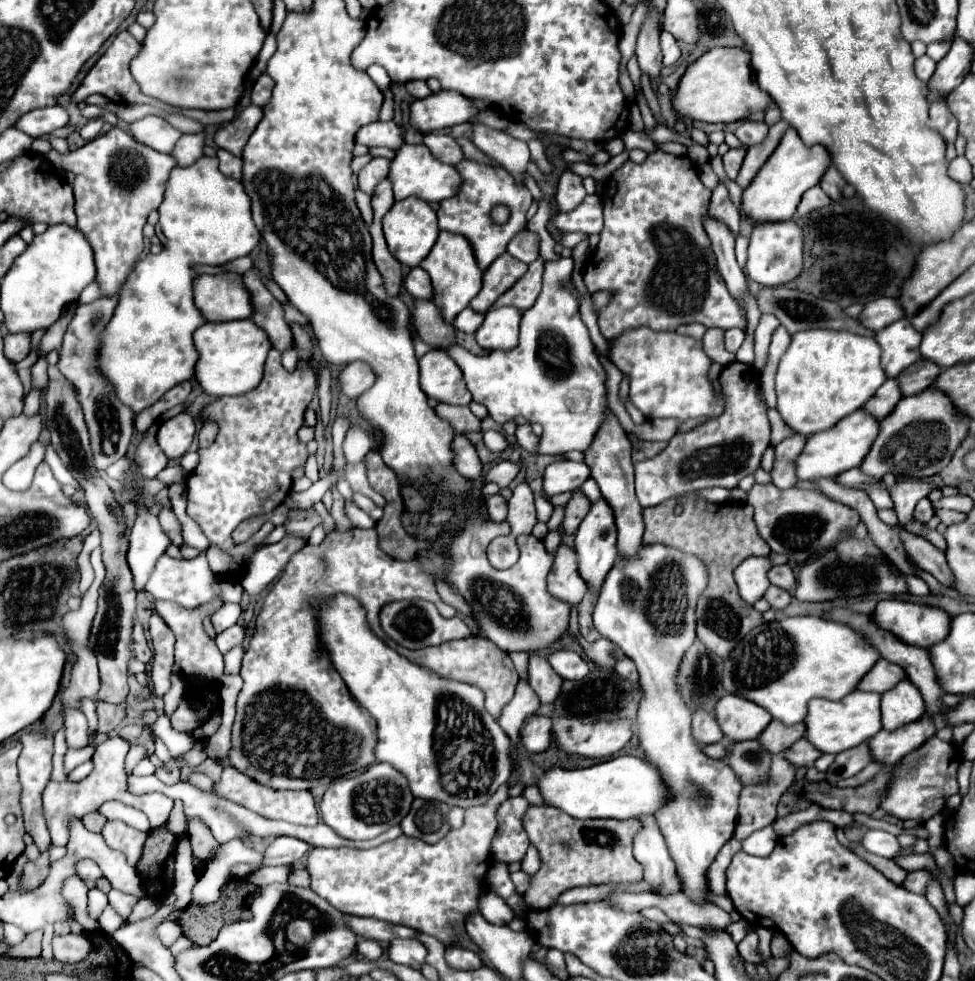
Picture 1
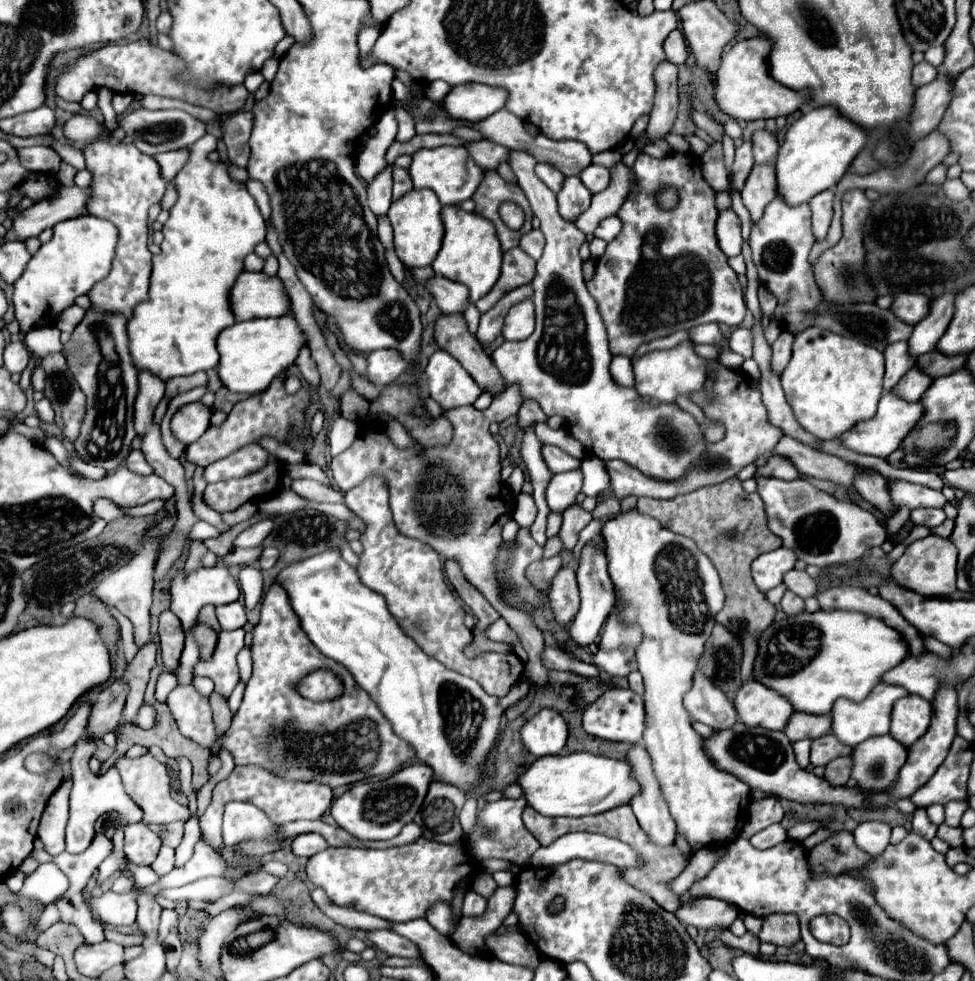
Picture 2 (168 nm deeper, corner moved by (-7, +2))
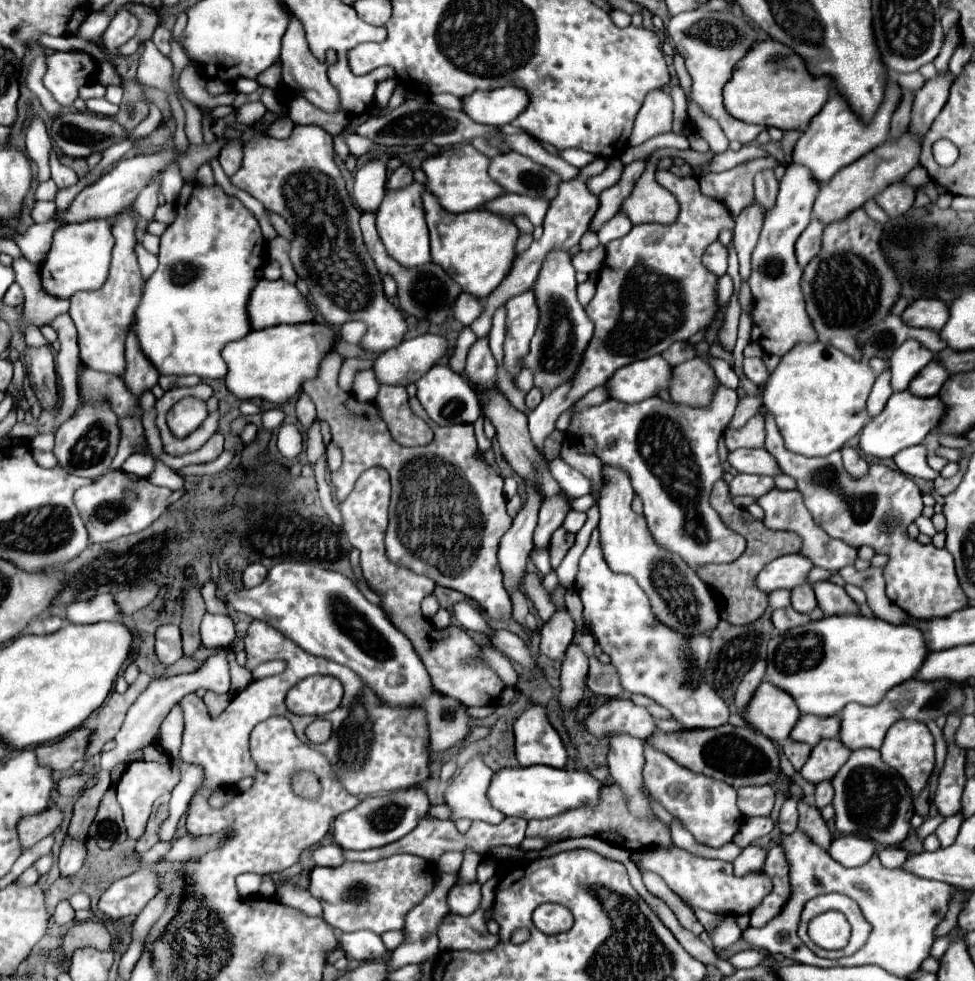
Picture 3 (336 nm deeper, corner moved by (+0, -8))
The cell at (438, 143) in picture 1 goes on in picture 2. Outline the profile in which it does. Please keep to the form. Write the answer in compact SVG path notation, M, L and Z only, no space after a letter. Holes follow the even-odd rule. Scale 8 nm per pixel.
M479 140L479 142L471 142L467 144L469 154L473 156L473 160L483 166L485 170L497 170L501 162L509 162L511 150L499 144L491 144L489 140Z

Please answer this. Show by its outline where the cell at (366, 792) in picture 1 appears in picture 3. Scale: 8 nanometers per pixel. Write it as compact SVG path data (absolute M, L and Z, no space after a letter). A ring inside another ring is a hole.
M406 788L406 790L394 790L380 796L368 796L352 810L336 816L334 820L334 840L348 850L368 850L368 848L380 848L390 842L400 840L406 836L414 826L428 814L430 802L422 788Z

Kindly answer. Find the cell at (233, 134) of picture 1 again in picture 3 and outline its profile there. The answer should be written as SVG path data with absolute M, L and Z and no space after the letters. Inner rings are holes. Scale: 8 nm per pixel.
M240 138L226 140L224 146L222 146L222 150L220 150L220 156L218 156L222 170L228 176L232 176L234 172L238 172L240 164L242 164L242 156L244 156L242 154L242 140Z

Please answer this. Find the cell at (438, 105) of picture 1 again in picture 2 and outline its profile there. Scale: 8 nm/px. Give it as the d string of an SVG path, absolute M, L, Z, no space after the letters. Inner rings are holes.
M461 84L451 88L443 104L453 118L477 122L501 110L505 106L505 100L505 88L491 88L487 84Z

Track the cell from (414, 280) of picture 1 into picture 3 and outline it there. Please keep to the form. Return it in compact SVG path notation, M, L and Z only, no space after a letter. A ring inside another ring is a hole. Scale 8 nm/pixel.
M462 292L456 302L452 304L452 316L454 320L458 320L460 324L468 326L474 318L478 318L478 312L482 312L482 300Z

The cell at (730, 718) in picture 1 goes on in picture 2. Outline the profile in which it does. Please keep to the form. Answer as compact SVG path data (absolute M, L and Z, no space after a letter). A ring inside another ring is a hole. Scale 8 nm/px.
M757 680L745 682L735 696L737 716L747 726L761 726L765 730L783 730L795 708L771 688L757 684Z

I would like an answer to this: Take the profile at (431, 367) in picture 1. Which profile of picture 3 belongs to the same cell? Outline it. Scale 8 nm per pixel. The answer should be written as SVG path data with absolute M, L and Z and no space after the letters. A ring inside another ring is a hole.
M436 364L432 366L418 382L418 400L426 408L428 416L440 424L440 426L450 426L450 424L472 424L480 416L480 404L476 392L470 388L470 384L456 374L448 364Z

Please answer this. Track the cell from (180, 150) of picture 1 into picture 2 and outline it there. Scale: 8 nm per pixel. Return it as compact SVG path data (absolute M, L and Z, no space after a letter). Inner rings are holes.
M171 150L171 152L163 152L153 156L157 160L157 164L161 166L161 176L169 182L177 176L177 172L181 170L181 166L185 166L189 152L187 150Z

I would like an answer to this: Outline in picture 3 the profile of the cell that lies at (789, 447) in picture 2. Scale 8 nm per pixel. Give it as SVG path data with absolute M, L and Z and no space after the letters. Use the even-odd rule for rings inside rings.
M734 450L728 454L728 462L732 468L744 474L766 474L766 476L778 476L784 474L776 462L774 456L770 456L768 450Z

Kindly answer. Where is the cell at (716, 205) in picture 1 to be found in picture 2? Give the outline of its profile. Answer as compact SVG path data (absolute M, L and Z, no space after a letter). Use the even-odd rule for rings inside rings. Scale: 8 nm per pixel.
M729 208L729 210L721 210L719 218L717 218L717 242L723 248L725 256L739 256L741 254L741 224L737 214Z

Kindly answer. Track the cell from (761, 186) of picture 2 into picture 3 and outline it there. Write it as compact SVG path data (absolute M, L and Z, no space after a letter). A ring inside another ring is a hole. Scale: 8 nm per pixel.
M752 202L746 206L736 218L736 228L734 228L734 244L740 260L740 276L746 280L750 276L750 254L758 242L760 230L762 230L762 220L764 220L764 208L758 202Z

